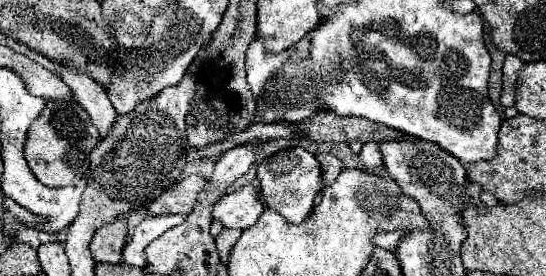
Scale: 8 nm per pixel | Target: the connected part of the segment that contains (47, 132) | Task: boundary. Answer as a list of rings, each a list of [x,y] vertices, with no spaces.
[[[48,101],[40,117],[30,125],[24,143],[24,157],[28,167],[46,187],[76,185],[90,167],[90,151],[98,143],[98,129],[92,125],[88,113],[72,101]]]

